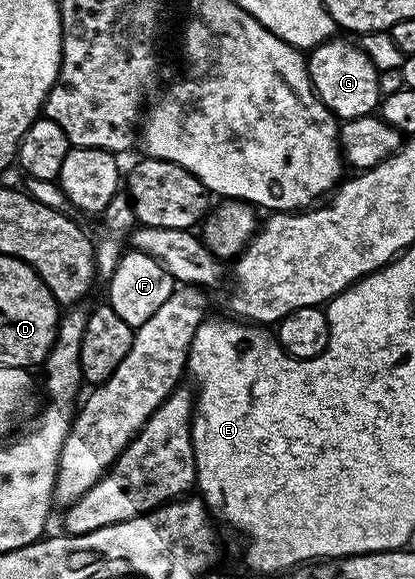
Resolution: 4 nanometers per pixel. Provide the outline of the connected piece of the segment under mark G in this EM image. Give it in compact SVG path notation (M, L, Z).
M332 36L322 45L314 47L306 55L307 71L315 89L315 95L323 101L336 119L366 118L376 113L381 102L378 90L380 71L371 58L355 42L346 42L343 36Z

